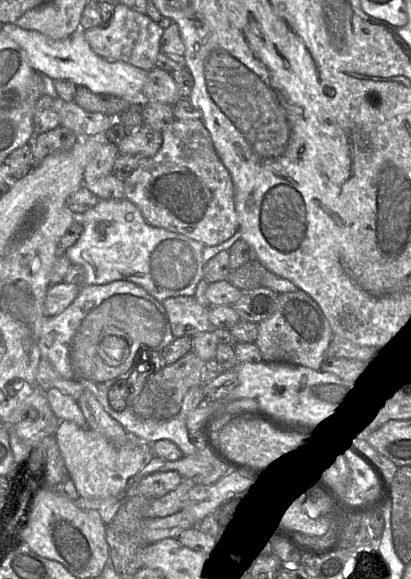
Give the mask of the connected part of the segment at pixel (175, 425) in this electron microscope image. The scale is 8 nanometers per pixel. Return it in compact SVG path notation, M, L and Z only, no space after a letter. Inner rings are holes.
M131 408L123 411L106 409L106 412L139 442L154 443L159 440L169 440L180 448L184 456L198 452L190 441L186 421L181 412L166 420L140 417Z

